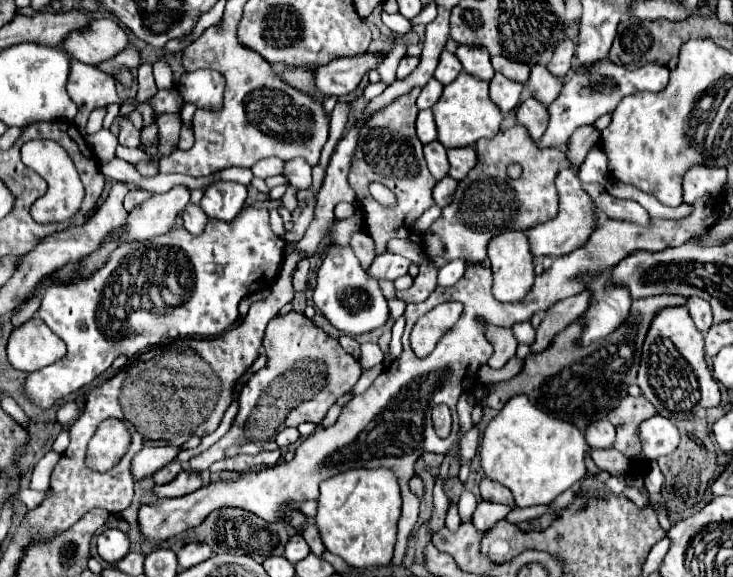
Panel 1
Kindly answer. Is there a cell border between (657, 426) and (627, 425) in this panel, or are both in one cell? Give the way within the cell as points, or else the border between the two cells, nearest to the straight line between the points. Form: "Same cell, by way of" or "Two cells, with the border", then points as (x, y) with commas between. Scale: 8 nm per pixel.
Two cells, with the border (649, 461), (641, 450), (638, 429), (641, 422), (644, 422), (647, 418), (652, 418), (657, 413)

